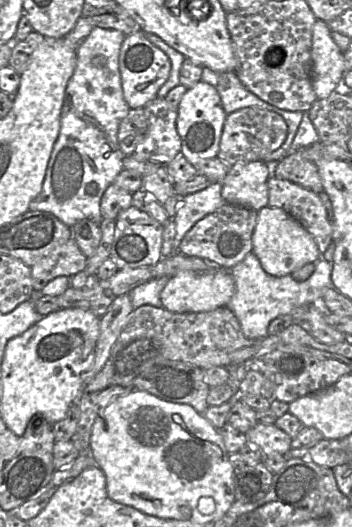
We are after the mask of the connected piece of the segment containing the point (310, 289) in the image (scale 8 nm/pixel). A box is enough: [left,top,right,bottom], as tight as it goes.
[225,252,334,338]

